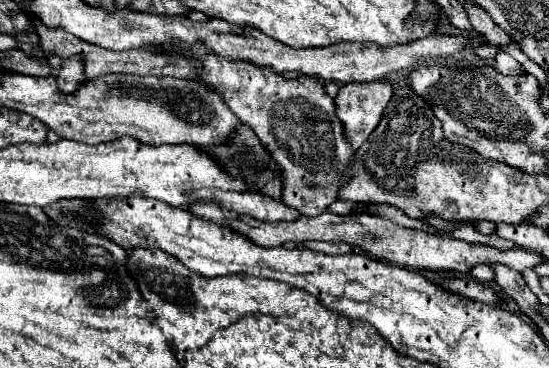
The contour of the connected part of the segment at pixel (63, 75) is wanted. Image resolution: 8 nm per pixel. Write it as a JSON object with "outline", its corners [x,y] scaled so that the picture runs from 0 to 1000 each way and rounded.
{"outline":[[[140,155],[118,160],[115,182],[111,182],[111,198],[104,209],[107,247],[111,253],[133,253],[151,215],[155,215],[155,204],[151,204],[151,171],[148,171],[148,160],[140,160]]]}

